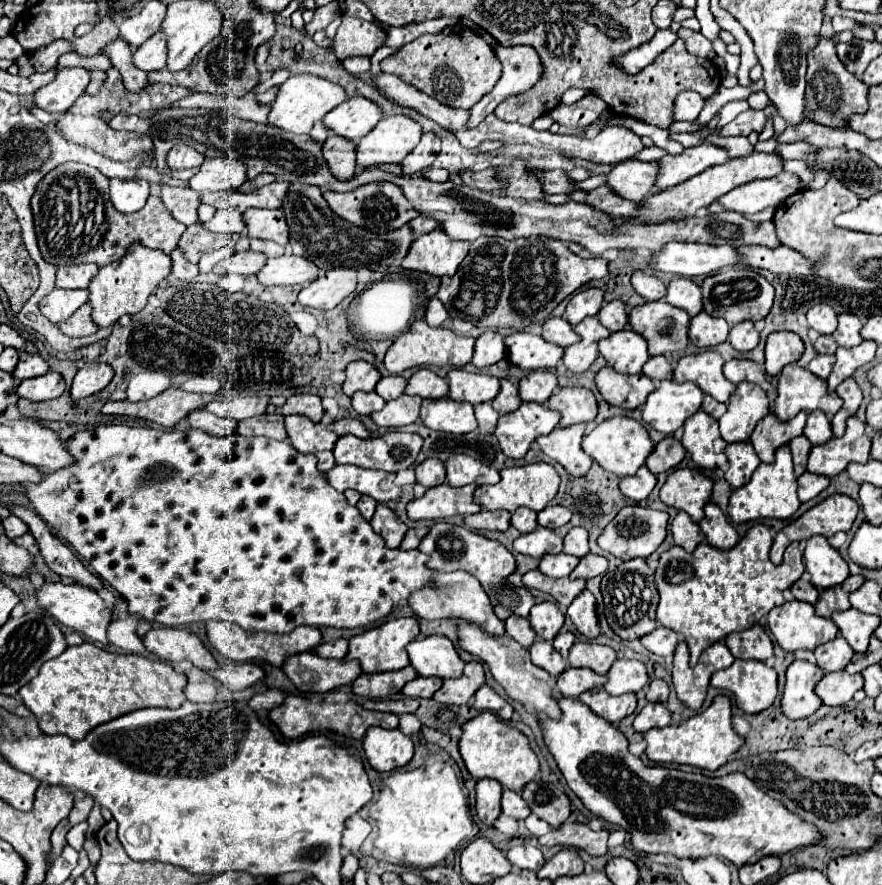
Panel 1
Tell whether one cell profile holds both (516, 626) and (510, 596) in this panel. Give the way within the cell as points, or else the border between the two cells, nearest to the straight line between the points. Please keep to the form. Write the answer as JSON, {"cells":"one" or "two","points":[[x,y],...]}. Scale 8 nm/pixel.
{"cells":"two","points":[[504,622],[513,615],[528,618]]}

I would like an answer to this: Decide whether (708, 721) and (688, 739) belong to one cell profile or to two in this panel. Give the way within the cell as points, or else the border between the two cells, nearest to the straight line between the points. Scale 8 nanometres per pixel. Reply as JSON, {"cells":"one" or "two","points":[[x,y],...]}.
{"cells":"one","points":[[699,732]]}

